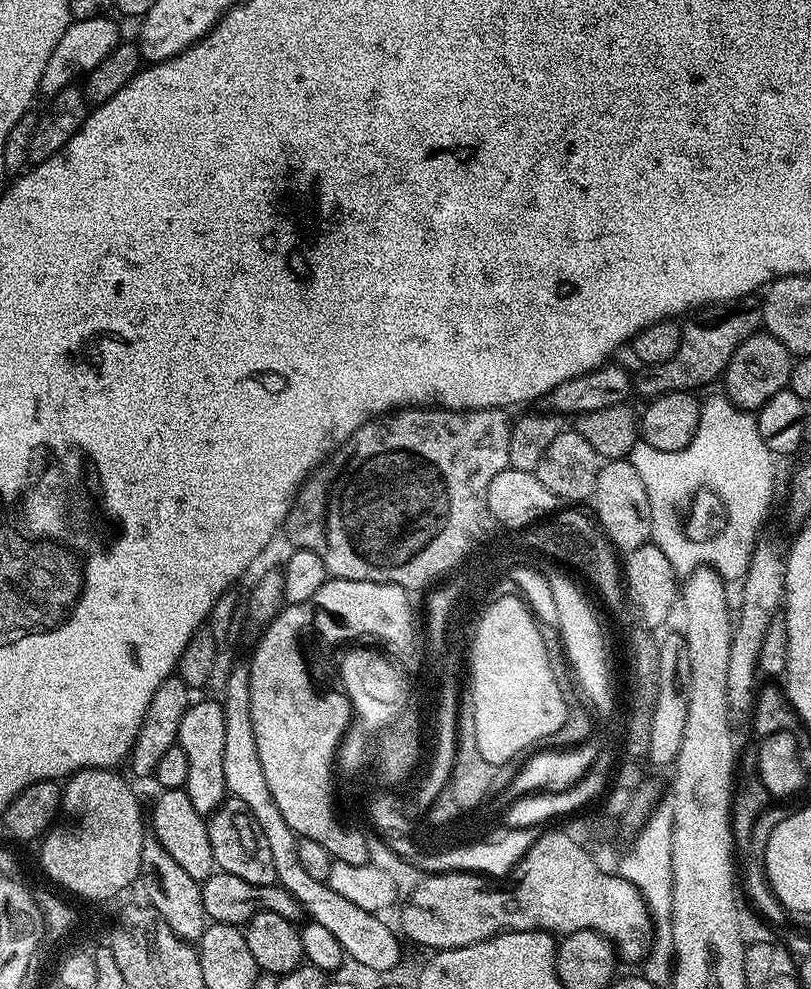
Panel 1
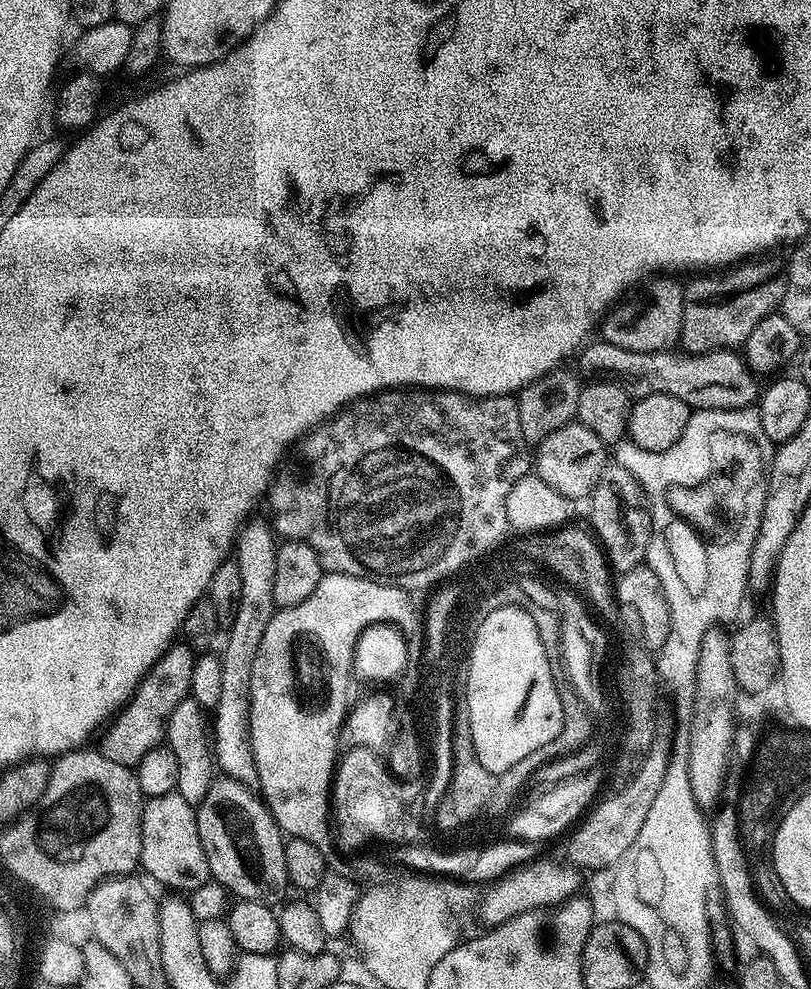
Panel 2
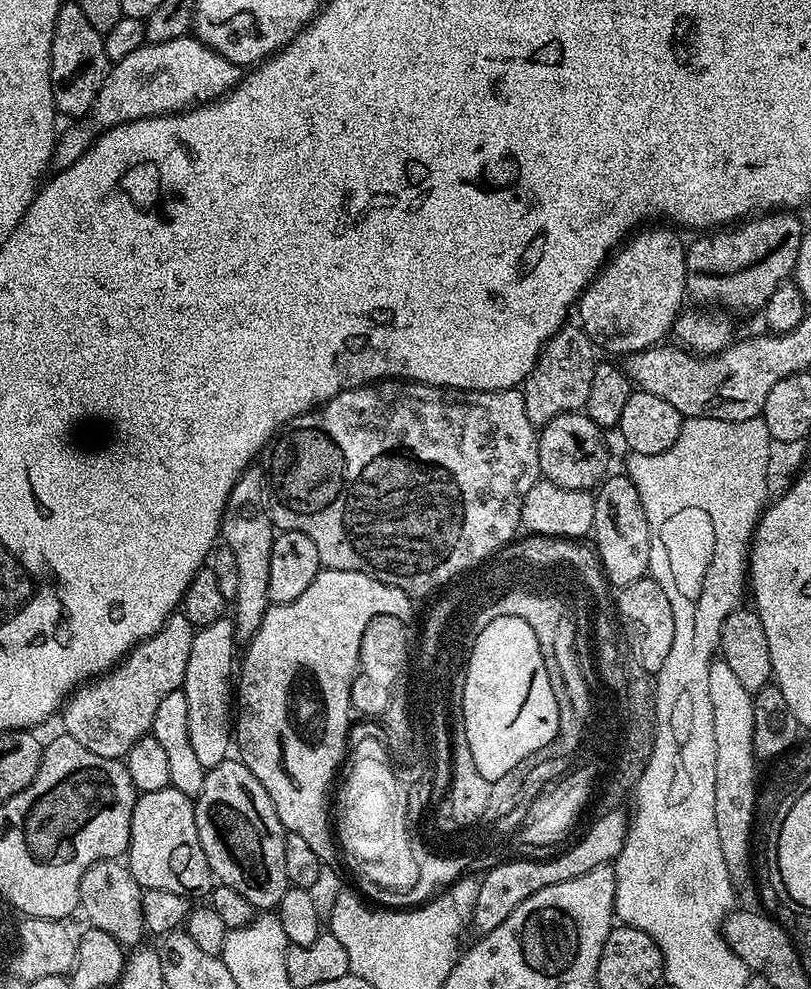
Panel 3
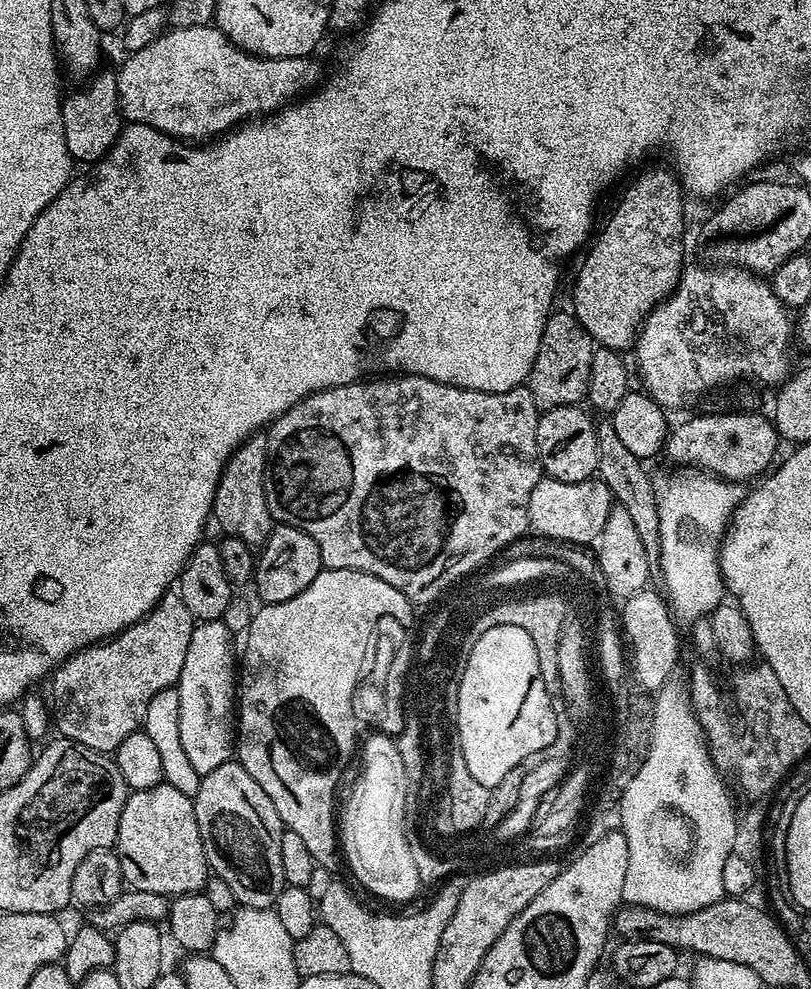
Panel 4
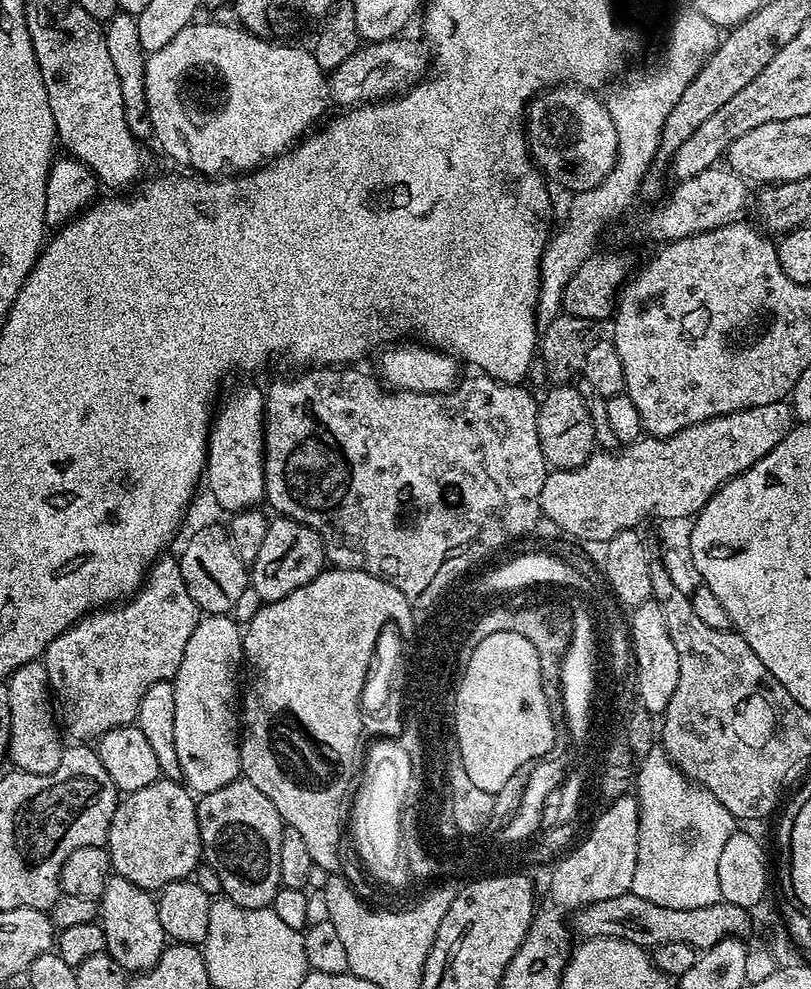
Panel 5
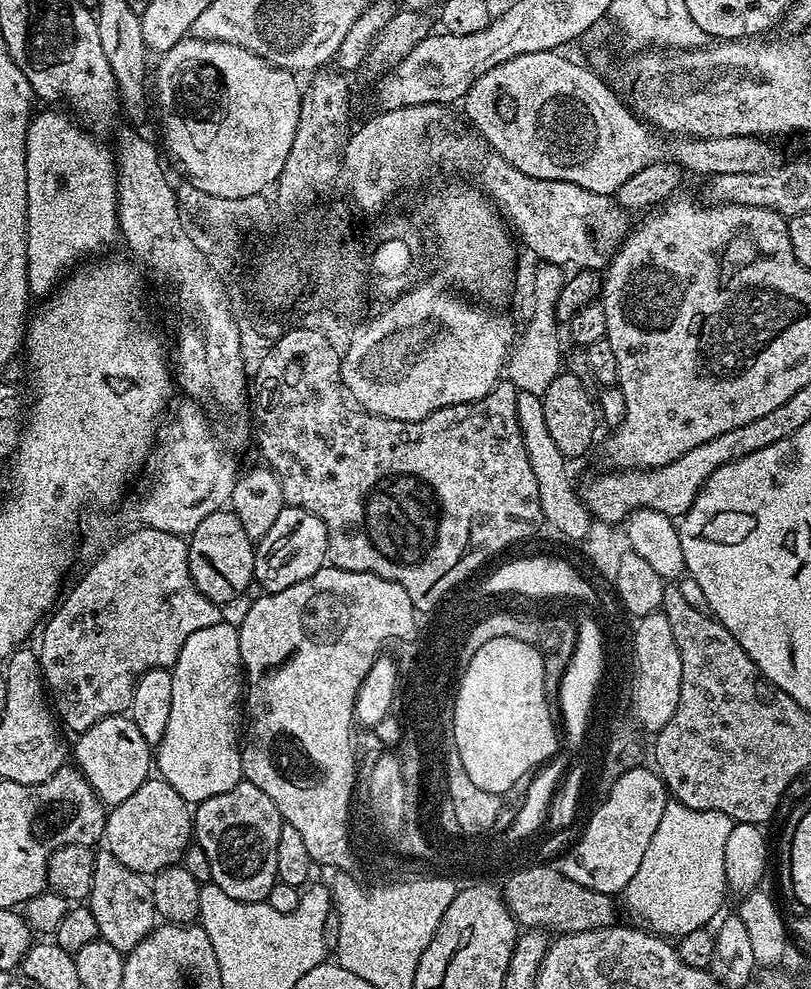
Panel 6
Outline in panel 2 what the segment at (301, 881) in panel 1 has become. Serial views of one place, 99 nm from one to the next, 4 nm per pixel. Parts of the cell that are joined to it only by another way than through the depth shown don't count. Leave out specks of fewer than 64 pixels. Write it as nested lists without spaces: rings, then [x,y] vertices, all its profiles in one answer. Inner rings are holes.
[[[257,518],[249,519],[242,527],[240,527],[240,533],[236,536],[236,543],[234,545],[234,559],[238,566],[238,571],[242,574],[242,599],[238,601],[238,614],[234,614],[234,622],[226,630],[226,636],[228,641],[224,644],[224,652],[219,653],[220,665],[222,666],[222,691],[218,697],[218,702],[214,709],[214,715],[211,719],[211,741],[214,751],[214,763],[223,775],[234,778],[238,782],[247,784],[249,786],[259,785],[260,779],[258,778],[258,770],[256,769],[256,763],[254,762],[254,750],[252,749],[252,743],[250,742],[250,673],[254,671],[254,658],[258,658],[258,646],[262,642],[262,634],[266,634],[266,626],[270,626],[270,618],[278,610],[276,603],[274,602],[274,562],[276,561],[276,550],[278,547],[277,537],[274,535],[273,525],[269,523],[267,519],[256,520]]]

